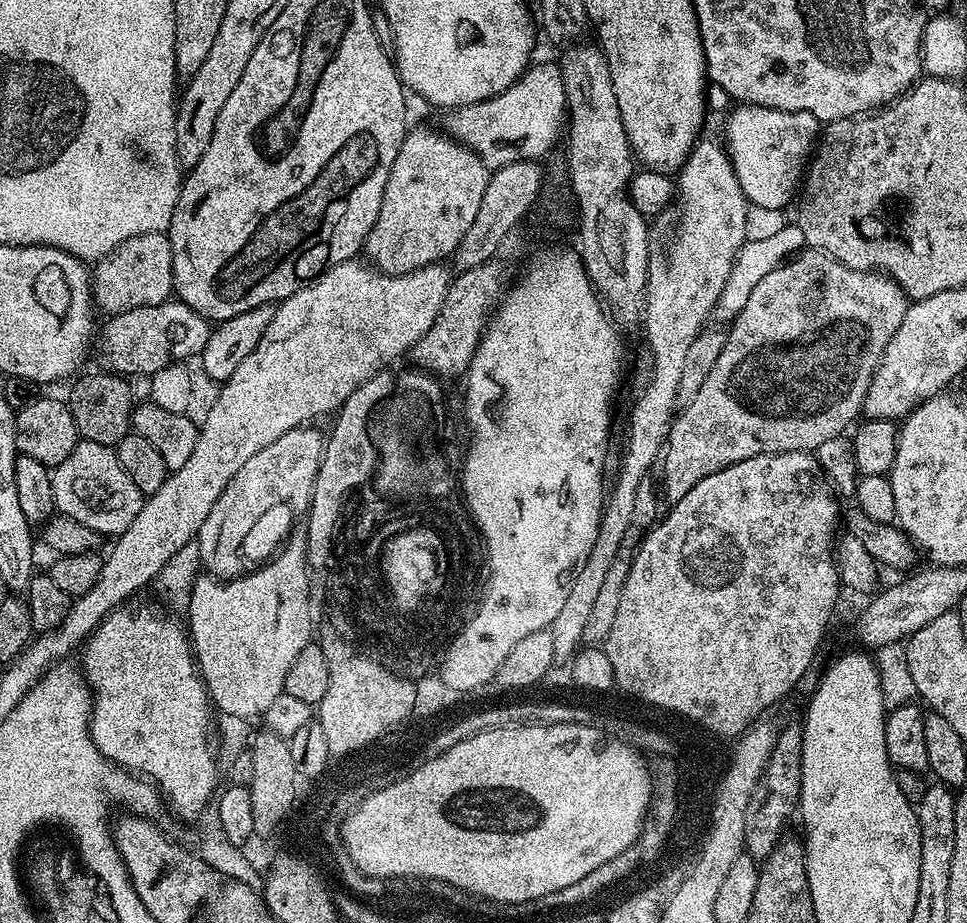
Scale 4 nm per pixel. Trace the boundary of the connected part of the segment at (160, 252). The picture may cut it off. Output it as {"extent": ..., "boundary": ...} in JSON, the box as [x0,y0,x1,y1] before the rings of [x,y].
{"extent":[91,232,174,314],"boundary":[[[147,232],[122,242],[116,251],[95,261],[91,278],[92,299],[101,313],[115,314],[138,310],[138,306],[163,304],[174,292],[174,258],[167,235]]]}

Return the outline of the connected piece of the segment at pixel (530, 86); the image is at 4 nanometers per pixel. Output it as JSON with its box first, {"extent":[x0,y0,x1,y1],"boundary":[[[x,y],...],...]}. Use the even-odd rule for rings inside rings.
{"extent":[447,62,568,170],"boundary":[[[556,62],[535,64],[525,68],[510,87],[502,90],[502,94],[447,113],[447,135],[477,152],[482,163],[490,170],[501,168],[515,160],[541,158],[555,146],[559,136],[561,139],[566,124],[568,99],[560,65]]]}

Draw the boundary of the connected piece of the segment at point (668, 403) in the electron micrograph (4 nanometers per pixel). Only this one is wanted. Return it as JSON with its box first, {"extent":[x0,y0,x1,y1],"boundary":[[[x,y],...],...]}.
{"extent":[550,139,749,662],"boundary":[[[697,139],[692,152],[684,159],[684,165],[678,169],[674,180],[674,199],[664,211],[651,221],[648,229],[648,281],[644,287],[642,301],[642,325],[644,336],[648,339],[648,352],[652,355],[652,365],[648,368],[648,377],[640,384],[636,392],[636,401],[632,404],[632,425],[628,428],[628,450],[624,454],[624,465],[620,468],[620,477],[616,480],[616,489],[611,489],[606,500],[604,516],[600,519],[598,538],[590,550],[584,565],[576,573],[576,580],[570,586],[570,595],[562,606],[558,618],[554,618],[550,629],[554,638],[554,658],[557,662],[571,661],[581,647],[586,622],[590,622],[590,609],[598,595],[602,581],[606,579],[606,570],[610,570],[610,562],[618,554],[622,538],[634,518],[634,498],[642,481],[653,471],[656,459],[668,437],[672,421],[678,412],[676,395],[678,381],[682,378],[682,362],[686,362],[686,353],[690,342],[705,327],[709,318],[716,311],[716,303],[730,278],[732,263],[740,247],[746,240],[746,214],[749,202],[742,186],[734,174],[732,160],[728,149],[716,140]]]}

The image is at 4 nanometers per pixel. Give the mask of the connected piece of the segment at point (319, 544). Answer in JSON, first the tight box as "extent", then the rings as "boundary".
{"extent":[306,371,388,560],"boundary":[[[380,371],[375,372],[362,386],[346,398],[346,402],[335,413],[336,425],[332,433],[327,433],[324,446],[324,458],[320,462],[320,469],[314,482],[312,503],[306,509],[306,523],[308,526],[308,560],[324,560],[324,552],[328,552],[328,532],[332,532],[332,520],[336,520],[336,508],[340,508],[340,496],[352,488],[352,484],[360,484],[366,480],[368,468],[372,468],[372,444],[368,444],[368,436],[364,436],[364,412],[376,404],[376,396],[384,396],[388,392],[388,376]]]}

